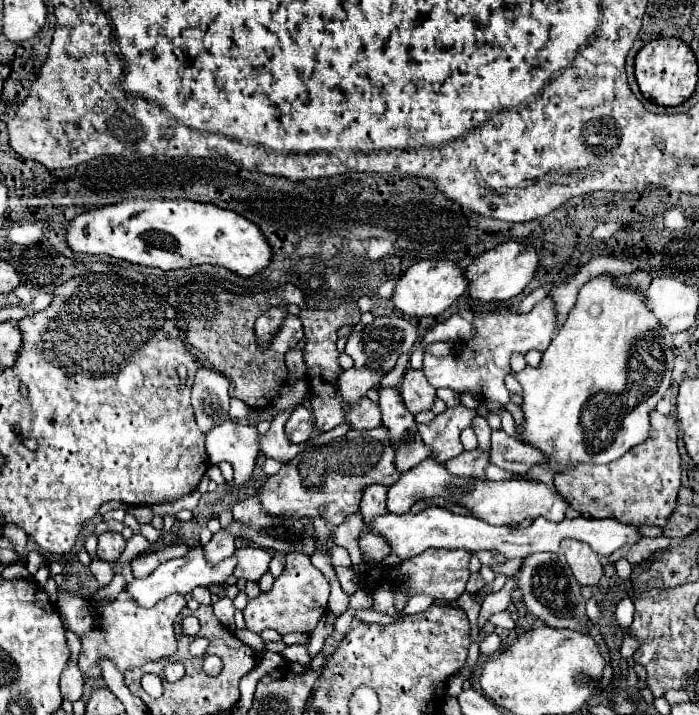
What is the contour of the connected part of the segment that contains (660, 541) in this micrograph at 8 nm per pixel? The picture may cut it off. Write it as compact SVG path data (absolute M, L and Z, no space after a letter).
M645 536L645 538L641 538L637 544L631 544L631 546L627 544L627 546L619 548L615 554L607 556L607 560L609 560L611 564L615 564L617 560L625 558L631 566L637 566L637 564L641 564L643 560L651 558L653 554L665 550L669 544L671 544L671 540L665 538L665 536L659 536L659 538L647 538L647 536Z

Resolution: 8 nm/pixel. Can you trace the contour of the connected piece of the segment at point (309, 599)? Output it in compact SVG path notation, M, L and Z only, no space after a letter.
M291 552L287 554L287 564L283 574L275 580L271 592L259 594L257 598L249 600L247 608L243 610L247 630L261 634L267 628L277 630L279 634L291 632L311 632L321 616L327 612L327 600L330 595L330 583L313 564L307 554Z

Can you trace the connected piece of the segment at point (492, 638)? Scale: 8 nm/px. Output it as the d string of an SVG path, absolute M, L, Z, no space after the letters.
M487 634L487 636L481 640L479 650L481 650L483 654L495 654L495 652L499 652L499 644L501 644L501 638L499 638L497 634Z

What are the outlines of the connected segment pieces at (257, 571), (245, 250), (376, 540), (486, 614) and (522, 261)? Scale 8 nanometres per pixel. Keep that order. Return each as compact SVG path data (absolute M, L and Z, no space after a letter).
M257 546L237 548L235 556L237 556L239 564L237 564L233 576L243 578L243 580L251 580L251 582L259 582L261 576L265 572L269 572L269 562L273 558L273 554L269 550L263 550Z
M133 200L79 214L69 222L67 244L75 252L107 254L131 264L161 270L191 268L199 264L223 266L251 278L271 264L273 250L257 224L247 218L191 200Z
M363 532L361 538L359 538L359 546L361 546L361 552L377 562L381 562L387 554L391 554L391 546L387 546L387 540L379 534L371 534L371 532Z
M507 578L505 586L495 592L495 594L489 594L483 604L481 604L481 612L479 612L479 618L477 618L477 624L479 628L483 630L483 626L487 624L487 620L491 618L491 614L495 612L501 612L505 608L509 608L509 604L513 604L513 590L515 590L515 582L511 578Z
M507 242L477 256L467 268L465 278L469 280L469 298L475 302L505 302L523 292L523 288L535 276L539 254L533 248L523 248L519 242Z

